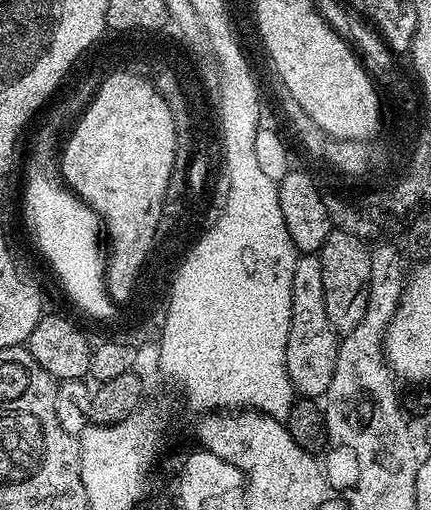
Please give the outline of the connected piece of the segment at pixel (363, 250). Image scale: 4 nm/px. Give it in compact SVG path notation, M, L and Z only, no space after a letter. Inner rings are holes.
M333 228L320 248L321 278L324 284L324 305L328 321L340 335L350 333L364 319L367 291L370 286L370 249L363 239Z

